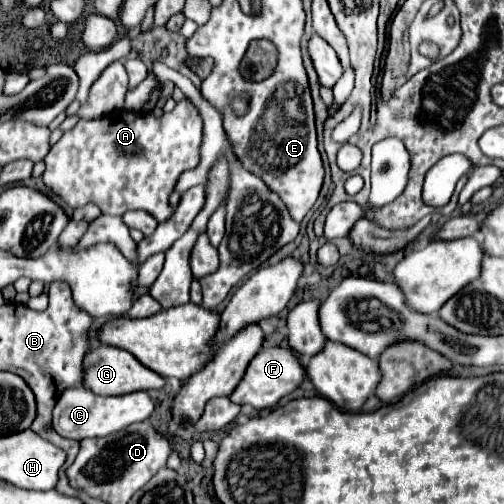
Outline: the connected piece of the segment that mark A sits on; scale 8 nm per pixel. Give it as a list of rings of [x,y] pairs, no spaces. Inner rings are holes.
[[[181,99],[173,111],[155,117],[153,113],[113,113],[95,121],[79,121],[67,131],[45,157],[45,185],[63,197],[73,209],[95,203],[103,215],[123,215],[133,209],[151,213],[157,223],[173,215],[169,195],[183,171],[199,165],[203,119],[191,99]]]

